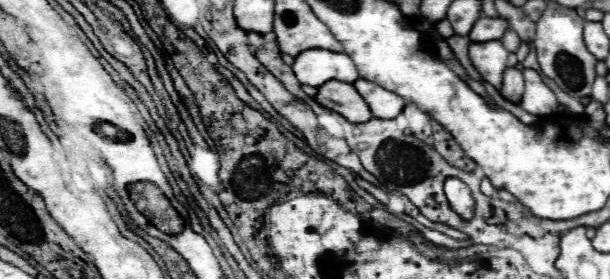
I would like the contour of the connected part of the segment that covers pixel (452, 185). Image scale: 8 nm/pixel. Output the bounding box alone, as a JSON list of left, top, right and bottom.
[444,177,474,221]

